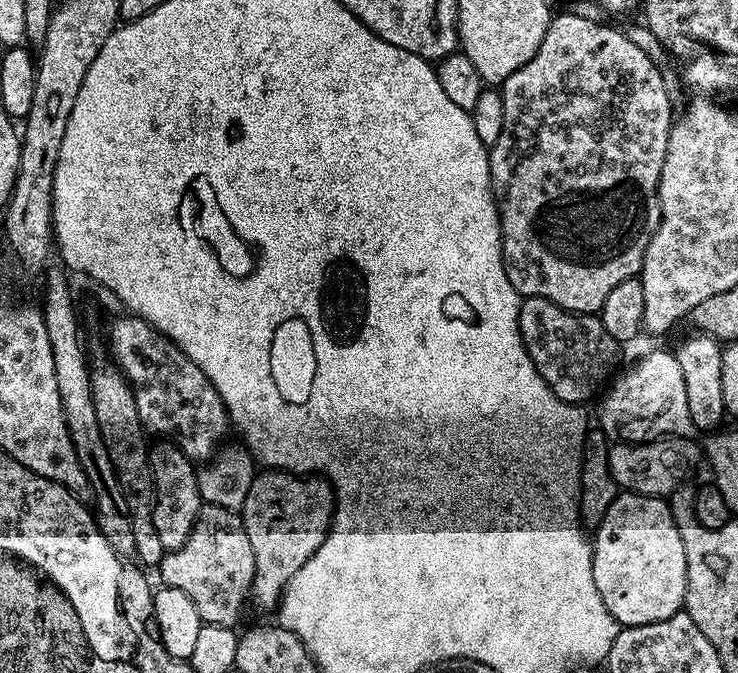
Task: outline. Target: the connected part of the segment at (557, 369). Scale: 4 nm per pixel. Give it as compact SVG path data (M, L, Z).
M525 296L520 302L518 326L538 374L562 402L583 405L605 387L604 379L613 375L618 341L602 326L599 315L571 312L546 298Z

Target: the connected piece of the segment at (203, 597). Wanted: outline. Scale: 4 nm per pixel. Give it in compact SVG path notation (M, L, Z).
M205 503L184 545L165 551L158 571L163 587L182 590L194 602L201 624L236 628L254 582L254 550L244 529L243 515Z

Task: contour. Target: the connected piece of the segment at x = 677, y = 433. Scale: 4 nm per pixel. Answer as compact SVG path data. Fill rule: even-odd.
M656 350L640 359L622 376L617 375L613 382L601 395L598 406L599 429L611 441L621 443L644 443L647 440L670 438L688 438L695 433L690 418L690 408L687 405L686 384L683 381L682 368L678 364L675 353Z

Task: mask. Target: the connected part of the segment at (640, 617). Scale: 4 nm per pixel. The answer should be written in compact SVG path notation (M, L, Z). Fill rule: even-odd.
M621 491L616 495L610 510L606 510L600 527L594 532L592 569L594 586L598 586L598 594L602 594L606 610L610 610L617 624L623 627L633 628L650 622L662 622L681 611L686 594L686 550L682 550L682 538L678 534L678 526L674 526L669 501L637 492Z

